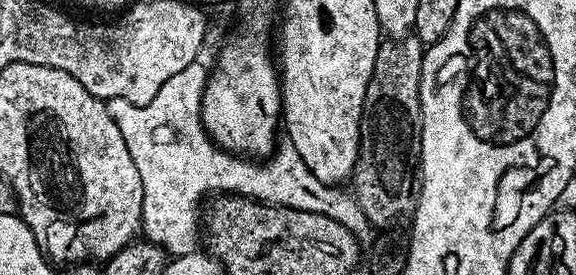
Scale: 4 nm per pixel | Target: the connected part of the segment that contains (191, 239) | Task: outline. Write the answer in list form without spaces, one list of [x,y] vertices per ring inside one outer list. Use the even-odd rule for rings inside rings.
[[[196,61],[188,64],[184,72],[176,72],[176,76],[172,76],[172,80],[168,80],[164,88],[160,88],[157,99],[143,106],[119,98],[112,98],[106,102],[112,120],[116,120],[116,128],[120,128],[120,136],[124,136],[124,144],[128,144],[128,152],[136,164],[136,172],[140,172],[140,184],[144,188],[141,237],[162,247],[167,255],[176,258],[193,254],[200,246],[199,207],[203,205],[204,199],[207,196],[239,194],[241,198],[255,198],[257,202],[266,202],[269,206],[300,208],[304,212],[328,216],[344,224],[344,228],[348,228],[348,232],[356,236],[359,244],[373,243],[376,230],[364,216],[360,204],[347,191],[345,194],[345,189],[325,186],[323,182],[316,180],[316,176],[312,176],[308,164],[300,160],[300,152],[296,152],[290,141],[279,141],[273,155],[265,160],[251,160],[232,154],[214,143],[214,139],[202,123],[202,97],[206,91],[208,77],[207,67],[204,68],[202,65],[201,61]]]

